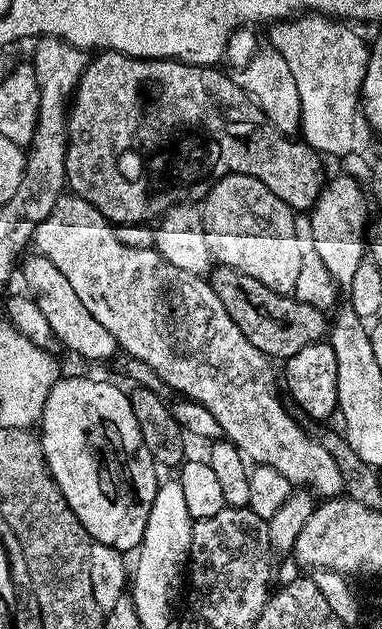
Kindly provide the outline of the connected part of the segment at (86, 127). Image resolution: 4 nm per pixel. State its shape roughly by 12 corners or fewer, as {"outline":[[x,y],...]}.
{"outline":[[102,49],[69,190],[149,224],[256,177],[295,212],[323,156],[217,66]]}

